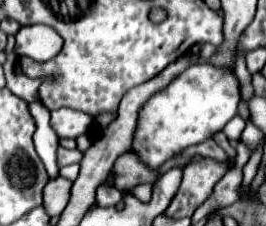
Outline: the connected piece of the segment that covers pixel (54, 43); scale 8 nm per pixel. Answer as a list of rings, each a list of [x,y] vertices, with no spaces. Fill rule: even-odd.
[[[32,24],[20,28],[16,34],[16,54],[28,56],[36,62],[52,60],[62,50],[62,36],[46,26],[46,24]]]

